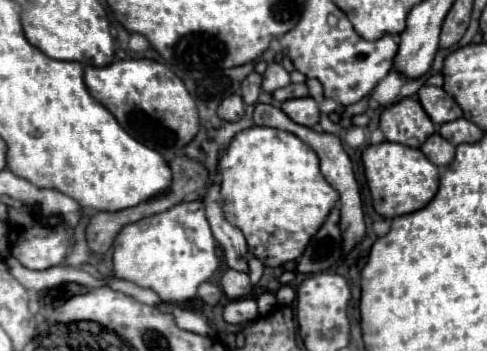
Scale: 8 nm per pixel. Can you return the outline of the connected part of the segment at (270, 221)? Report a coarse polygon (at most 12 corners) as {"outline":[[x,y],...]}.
{"outline":[[273,127],[219,157],[225,219],[267,267],[297,261],[339,199]]}

